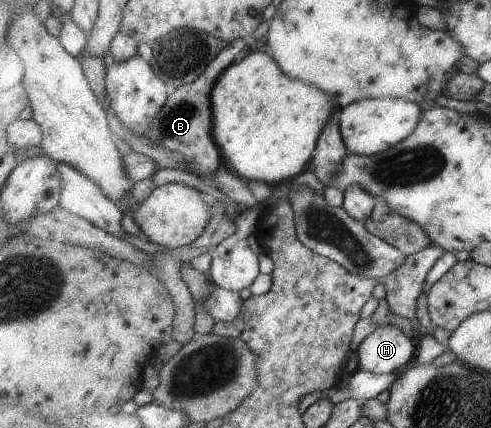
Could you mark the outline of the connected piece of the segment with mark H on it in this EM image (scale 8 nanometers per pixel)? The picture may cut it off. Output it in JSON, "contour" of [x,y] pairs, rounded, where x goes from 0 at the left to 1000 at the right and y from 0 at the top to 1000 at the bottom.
{"contour":[[[780,759],[739,794],[729,825],[733,860],[764,874],[796,874],[845,841],[845,799],[809,759]]]}

